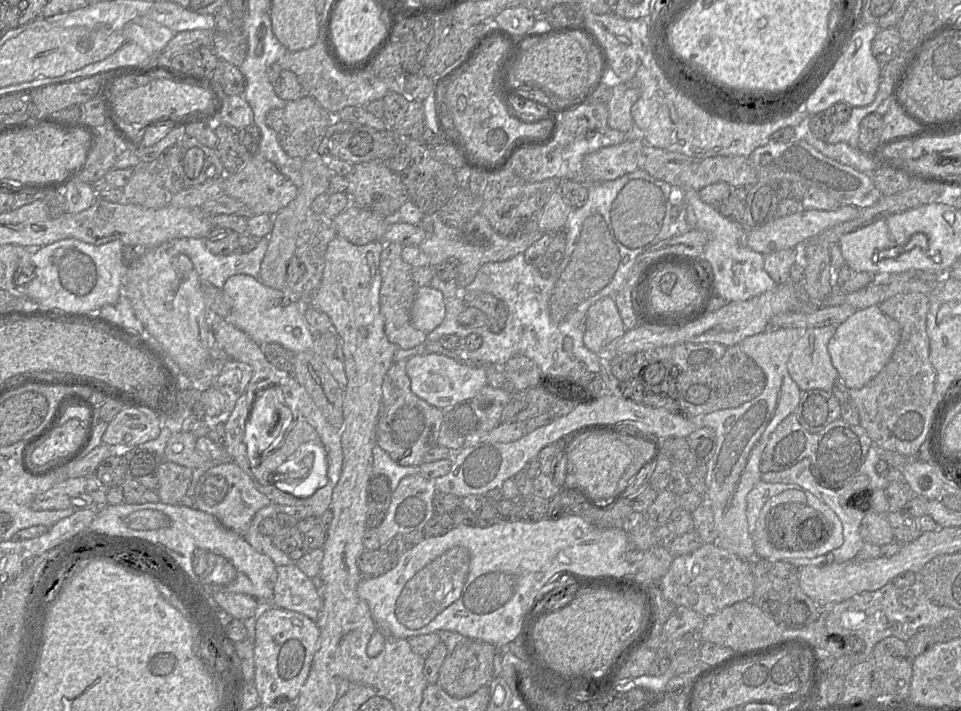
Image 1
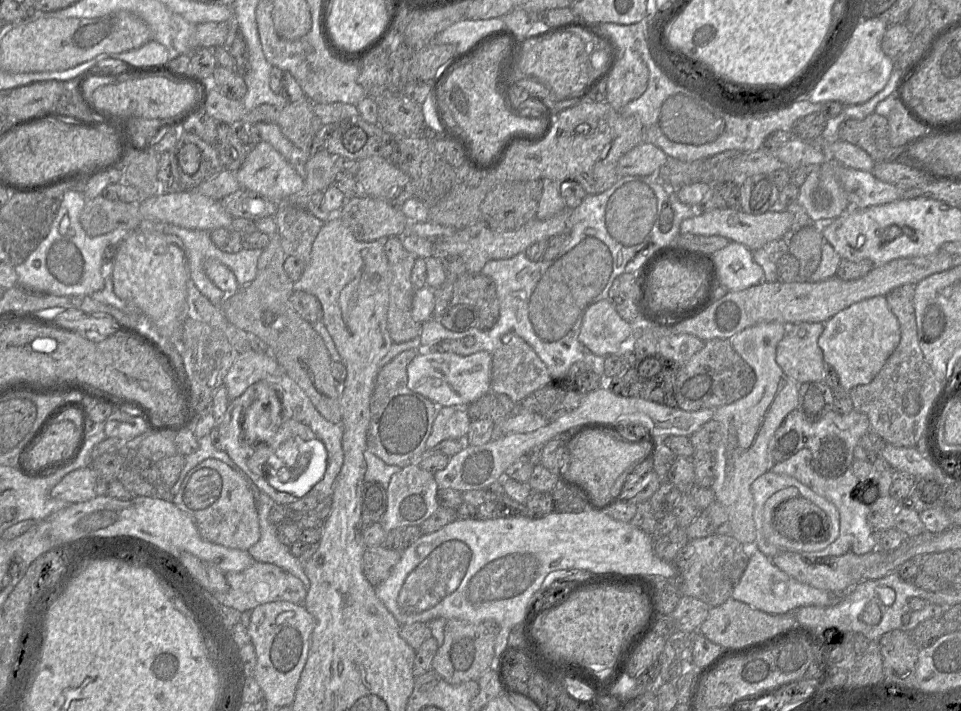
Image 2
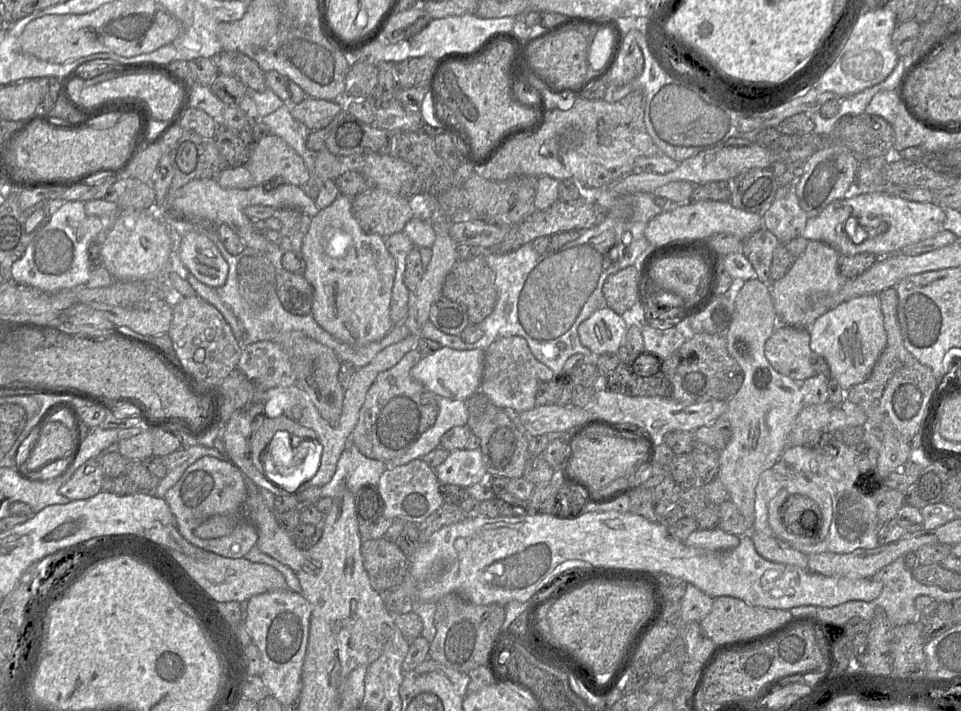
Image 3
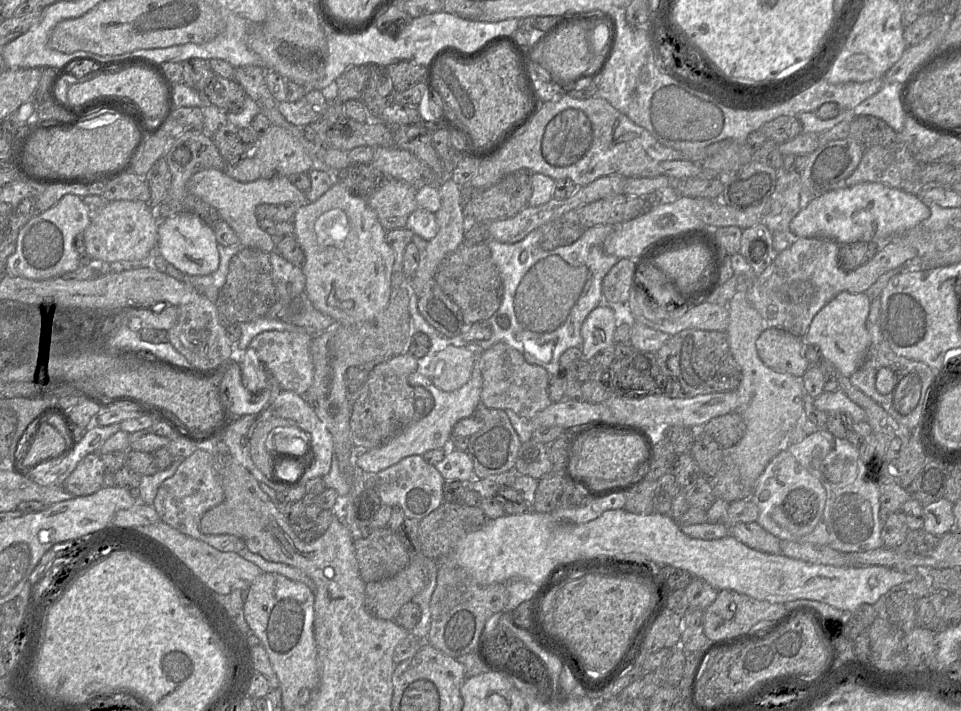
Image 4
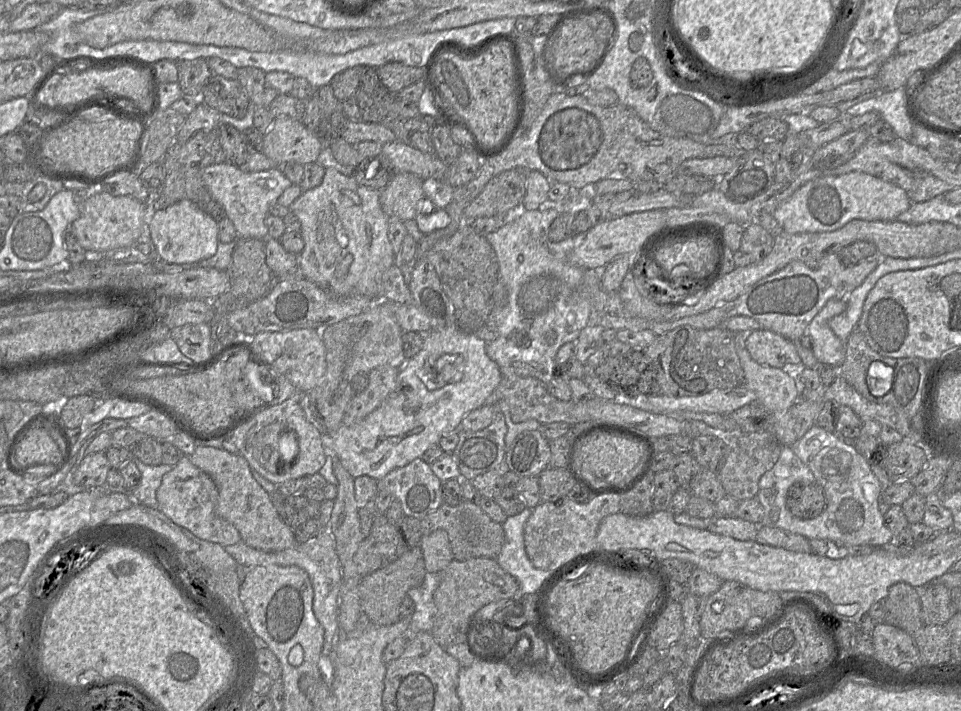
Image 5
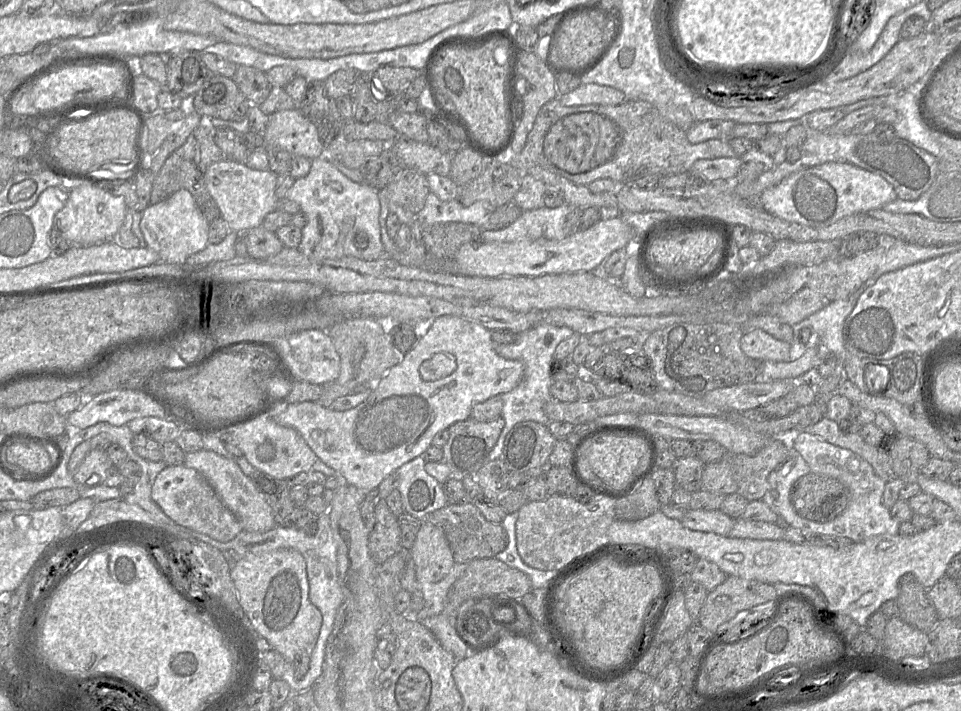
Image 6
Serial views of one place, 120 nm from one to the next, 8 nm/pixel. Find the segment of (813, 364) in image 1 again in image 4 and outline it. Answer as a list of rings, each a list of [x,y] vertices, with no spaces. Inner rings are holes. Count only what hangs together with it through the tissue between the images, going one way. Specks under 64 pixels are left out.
[[[765,329],[756,340],[756,349],[766,366],[797,379],[801,379],[810,367],[805,357],[804,338],[783,329]]]

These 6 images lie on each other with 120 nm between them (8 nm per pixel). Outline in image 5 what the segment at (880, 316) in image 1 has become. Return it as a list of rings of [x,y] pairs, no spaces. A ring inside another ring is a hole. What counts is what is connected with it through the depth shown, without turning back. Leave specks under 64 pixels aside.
[[[830,299],[818,314],[812,319],[806,333],[812,339],[812,352],[815,358],[824,365],[838,369],[846,357],[846,342],[840,340],[829,326],[829,321],[847,308],[847,299]]]

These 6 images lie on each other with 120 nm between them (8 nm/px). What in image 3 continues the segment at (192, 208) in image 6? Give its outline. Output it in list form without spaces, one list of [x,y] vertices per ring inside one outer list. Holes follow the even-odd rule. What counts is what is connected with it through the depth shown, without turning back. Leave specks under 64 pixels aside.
[[[201,232],[182,236],[179,256],[188,271],[201,283],[212,288],[225,284],[229,266],[215,244]]]

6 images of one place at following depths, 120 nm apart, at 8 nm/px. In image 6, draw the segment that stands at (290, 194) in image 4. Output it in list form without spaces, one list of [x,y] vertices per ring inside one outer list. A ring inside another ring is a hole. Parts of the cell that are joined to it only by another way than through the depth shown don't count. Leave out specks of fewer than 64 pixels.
[[[229,159],[211,164],[204,173],[205,187],[230,231],[247,232],[262,226],[265,217],[278,209],[277,174],[271,170],[255,170]]]

